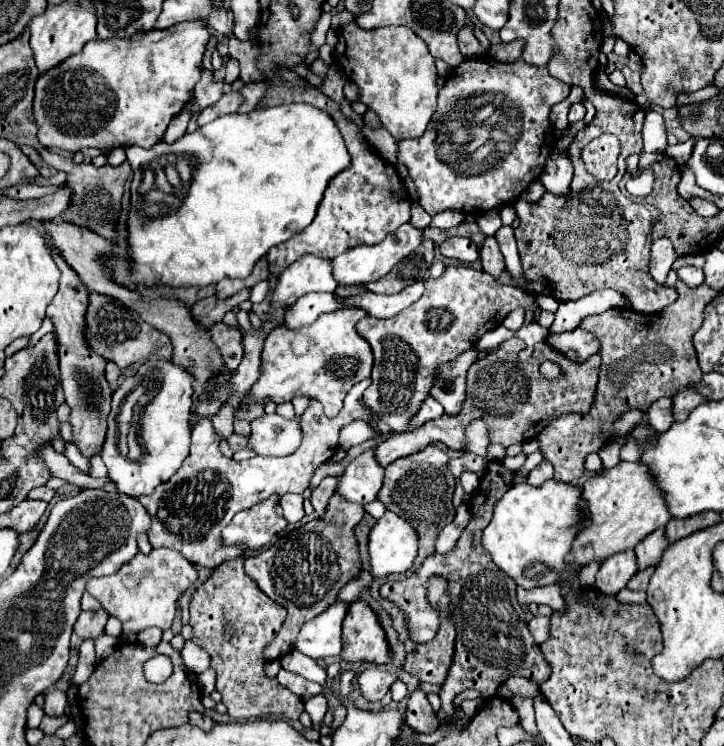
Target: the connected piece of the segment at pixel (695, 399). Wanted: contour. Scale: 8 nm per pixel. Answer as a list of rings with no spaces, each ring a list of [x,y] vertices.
[[[684,389],[680,395],[674,397],[674,417],[676,417],[676,421],[686,419],[692,409],[696,409],[698,405],[702,405],[702,403],[706,403],[706,401],[708,401],[708,399],[702,397],[698,391],[694,391],[694,389]]]

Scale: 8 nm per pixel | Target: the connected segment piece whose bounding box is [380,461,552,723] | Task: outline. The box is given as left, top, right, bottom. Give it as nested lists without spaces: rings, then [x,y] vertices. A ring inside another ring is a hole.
[[[492,461],[488,465],[484,479],[480,481],[476,495],[472,493],[472,501],[470,501],[472,519],[462,531],[454,549],[444,555],[440,553],[430,555],[410,577],[402,581],[388,581],[380,587],[382,597],[398,603],[406,613],[410,637],[422,643],[436,635],[436,625],[438,625],[436,611],[426,601],[424,585],[432,573],[440,573],[448,577],[448,589],[452,593],[452,609],[456,609],[458,637],[456,637],[454,663],[448,673],[448,681],[442,685],[440,691],[440,699],[442,699],[442,707],[438,711],[440,723],[452,721],[454,717],[452,701],[458,693],[466,689],[476,689],[482,693],[484,699],[488,699],[496,695],[496,689],[508,677],[518,675],[524,679],[532,679],[534,683],[540,685],[552,673],[540,647],[536,645],[534,637],[526,627],[524,609],[516,601],[516,583],[506,573],[500,573],[500,569],[496,569],[496,565],[492,563],[488,551],[482,547],[480,541],[484,527],[492,519],[494,505],[512,487],[512,481],[514,481],[514,473],[508,471],[500,461]]]

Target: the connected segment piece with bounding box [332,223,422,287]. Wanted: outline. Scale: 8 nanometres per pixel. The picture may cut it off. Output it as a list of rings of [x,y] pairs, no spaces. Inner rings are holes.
[[[404,223],[402,227],[398,227],[394,233],[390,233],[382,243],[378,245],[362,245],[356,249],[350,249],[346,253],[342,253],[340,257],[336,257],[332,261],[332,275],[336,279],[336,283],[340,287],[352,287],[352,285],[366,285],[370,281],[376,281],[380,277],[384,277],[398,261],[402,261],[404,257],[408,257],[416,245],[420,245],[422,241],[422,229],[412,227],[410,223]]]

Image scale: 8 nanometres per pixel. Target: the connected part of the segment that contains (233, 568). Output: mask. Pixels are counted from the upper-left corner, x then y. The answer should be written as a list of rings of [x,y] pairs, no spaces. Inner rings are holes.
[[[238,557],[236,561],[226,561],[220,565],[212,577],[202,583],[194,599],[190,603],[190,625],[194,627],[194,643],[200,645],[204,651],[210,653],[212,657],[212,667],[218,671],[218,681],[216,681],[216,691],[222,695],[222,703],[228,709],[228,715],[234,719],[252,719],[252,717],[262,717],[268,719],[272,715],[286,717],[288,721],[296,721],[298,715],[304,711],[304,703],[300,703],[300,697],[296,697],[292,691],[284,689],[276,679],[268,679],[264,675],[264,657],[262,651],[276,637],[280,631],[284,619],[286,619],[286,609],[278,603],[274,603],[270,597],[260,593],[256,589],[256,583],[244,573],[244,559]]]

